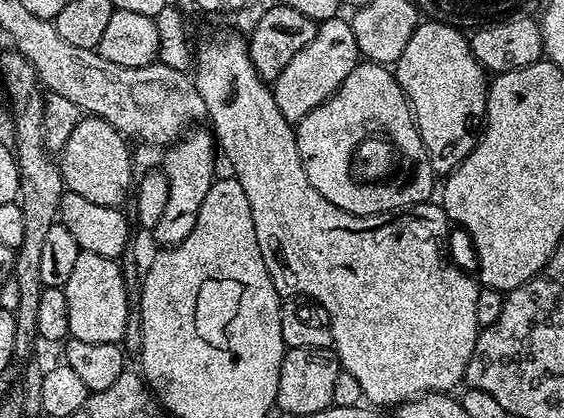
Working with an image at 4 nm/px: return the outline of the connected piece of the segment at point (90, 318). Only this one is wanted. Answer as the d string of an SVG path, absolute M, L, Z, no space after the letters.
M83 250L76 256L76 264L68 275L68 284L64 288L68 302L69 337L76 340L88 340L88 344L121 343L126 335L126 325L132 316L130 298L126 295L126 278L122 275L119 263L112 258L96 256L96 252Z

